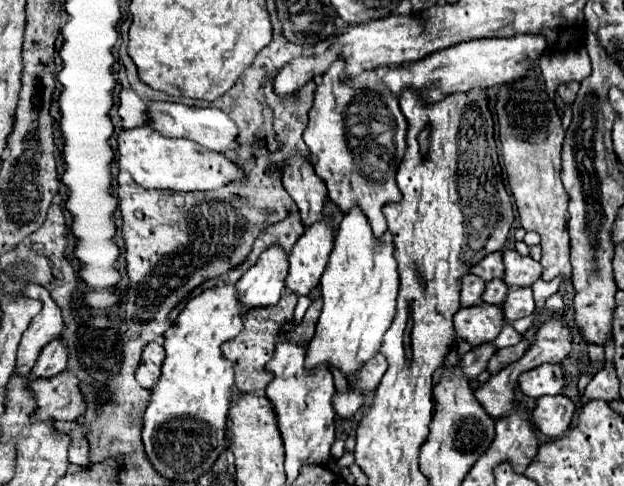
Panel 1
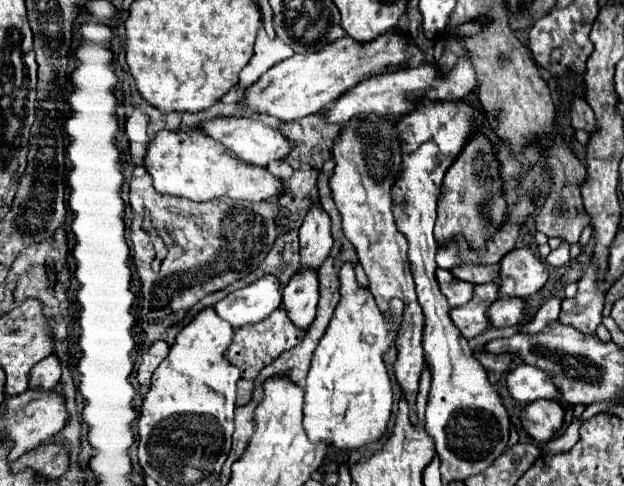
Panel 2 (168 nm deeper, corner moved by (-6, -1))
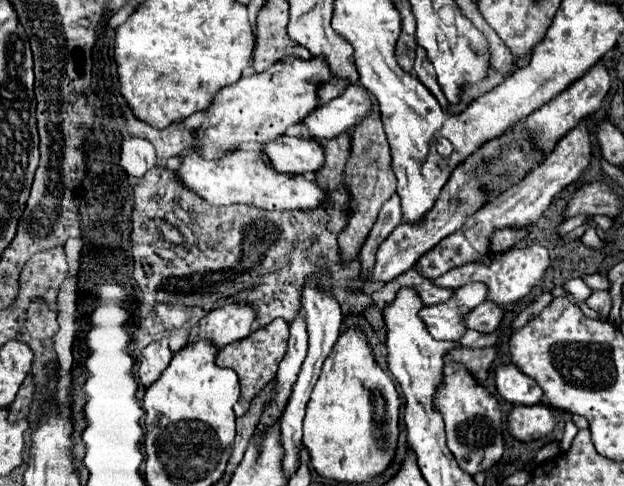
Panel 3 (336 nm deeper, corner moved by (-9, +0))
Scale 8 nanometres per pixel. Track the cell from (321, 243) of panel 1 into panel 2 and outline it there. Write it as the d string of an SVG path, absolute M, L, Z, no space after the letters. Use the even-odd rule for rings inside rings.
M302 271L292 277L292 281L282 291L282 303L288 317L296 327L306 329L316 317L318 305L318 277L314 271Z

